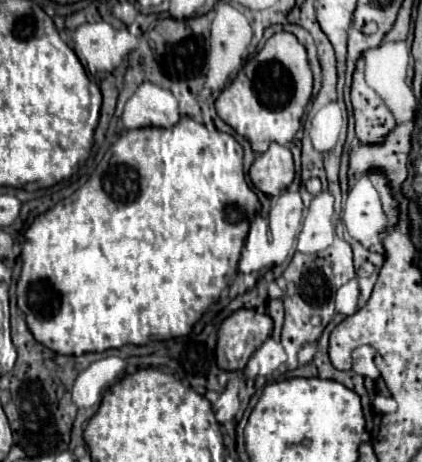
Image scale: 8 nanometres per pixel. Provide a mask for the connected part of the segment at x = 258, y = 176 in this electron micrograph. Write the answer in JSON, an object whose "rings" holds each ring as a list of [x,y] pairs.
{"rings":[[[272,143],[266,153],[258,155],[250,167],[250,181],[266,195],[280,195],[294,179],[294,161],[288,147]]]}

